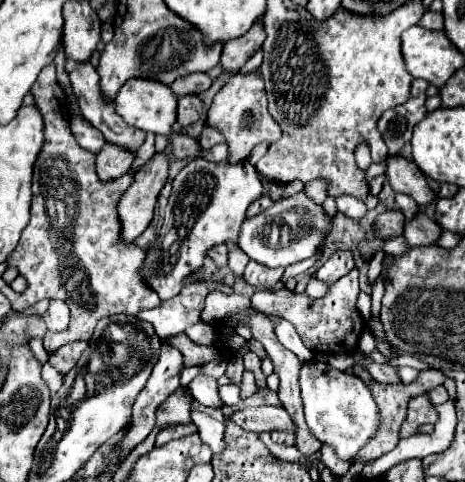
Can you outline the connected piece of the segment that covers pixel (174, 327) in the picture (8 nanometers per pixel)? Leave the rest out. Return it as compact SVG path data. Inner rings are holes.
M196 281L188 287L184 287L176 297L162 301L154 309L138 311L134 317L138 321L150 323L160 339L168 339L168 337L174 337L174 335L186 331L190 325L200 323L204 299L212 291L222 291L225 294L233 293L232 288L227 284Z

